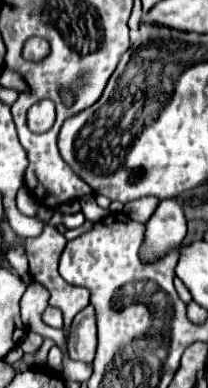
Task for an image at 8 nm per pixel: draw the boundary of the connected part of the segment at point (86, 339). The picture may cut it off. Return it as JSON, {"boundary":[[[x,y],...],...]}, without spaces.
{"boundary":[[[89,304],[73,320],[73,338],[67,342],[69,358],[81,362],[93,362],[97,352],[97,316]]]}

